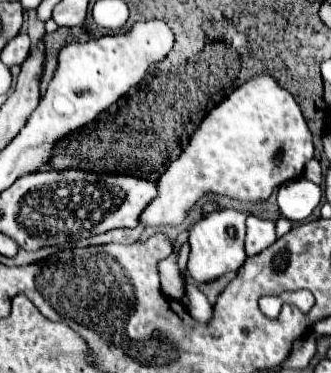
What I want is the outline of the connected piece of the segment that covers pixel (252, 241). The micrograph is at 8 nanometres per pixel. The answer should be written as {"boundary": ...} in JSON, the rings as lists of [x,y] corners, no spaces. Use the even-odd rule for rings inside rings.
{"boundary":[[[248,217],[246,221],[246,255],[252,257],[276,241],[276,219]]]}

